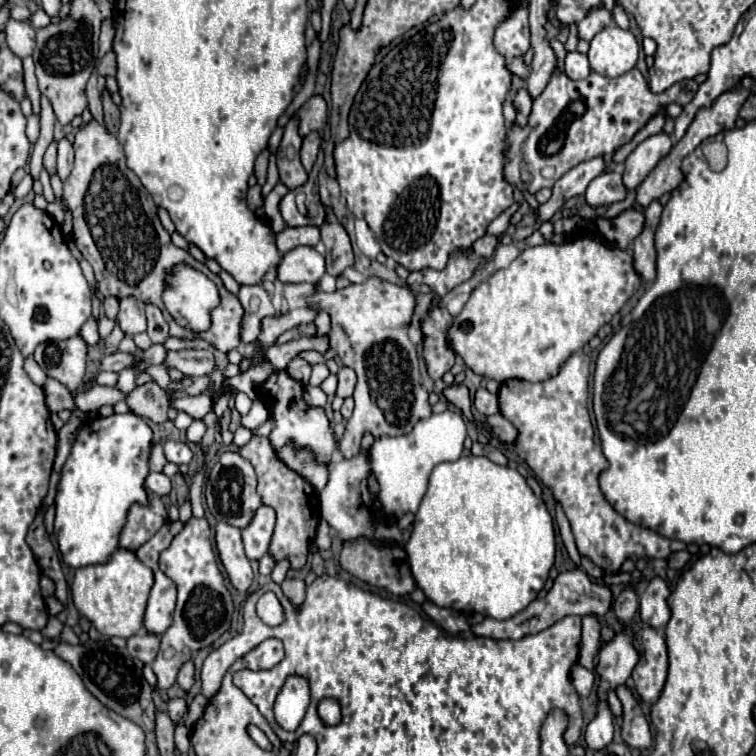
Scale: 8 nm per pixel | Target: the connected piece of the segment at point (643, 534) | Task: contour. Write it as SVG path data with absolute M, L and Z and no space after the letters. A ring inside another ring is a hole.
M575 352L561 366L559 374L545 382L531 384L525 380L505 380L499 388L499 410L519 432L515 452L561 502L563 512L571 522L579 554L595 562L605 572L617 572L623 560L641 558L650 551L653 559L669 558L673 550L685 550L683 542L673 542L655 530L625 520L605 500L599 488L599 474L607 468L607 458L595 444L587 410L587 384L589 356L583 352Z

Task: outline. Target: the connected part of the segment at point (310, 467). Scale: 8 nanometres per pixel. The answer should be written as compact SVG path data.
M285 444L283 448L277 450L279 458L295 470L299 476L303 476L315 490L323 490L327 484L327 464L319 464L315 460L315 454L309 448L299 448L295 444Z

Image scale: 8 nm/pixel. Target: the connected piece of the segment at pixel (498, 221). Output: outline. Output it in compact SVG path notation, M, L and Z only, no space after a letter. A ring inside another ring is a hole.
M514 202L507 210L501 213L491 224L488 226L487 233L490 235L501 236L510 225L510 218L519 208L519 203Z

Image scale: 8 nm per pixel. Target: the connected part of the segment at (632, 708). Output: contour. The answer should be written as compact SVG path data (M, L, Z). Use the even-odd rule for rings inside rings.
M619 686L617 690L619 700L623 702L623 726L621 726L621 738L627 746L645 750L651 746L651 730L649 724L641 712L641 706L633 692L627 686Z

